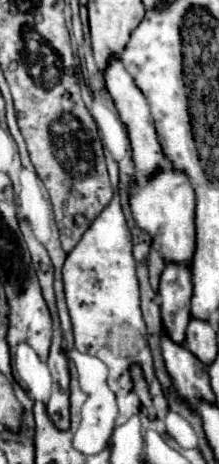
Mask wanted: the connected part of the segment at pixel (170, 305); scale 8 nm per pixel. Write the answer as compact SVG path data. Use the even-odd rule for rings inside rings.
M167 261L161 273L161 321L165 329L169 329L169 337L173 341L185 339L185 325L189 323L191 311L191 265L181 265Z

